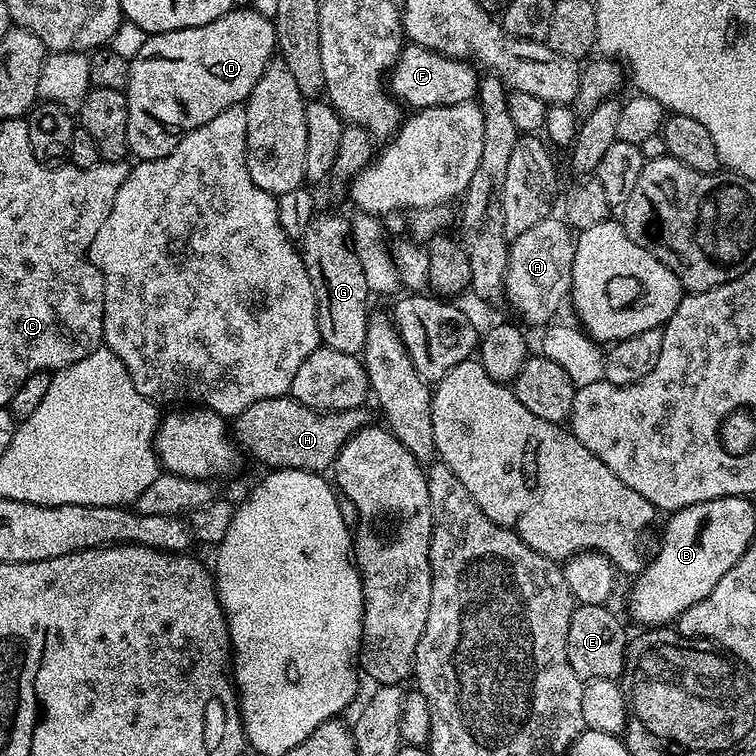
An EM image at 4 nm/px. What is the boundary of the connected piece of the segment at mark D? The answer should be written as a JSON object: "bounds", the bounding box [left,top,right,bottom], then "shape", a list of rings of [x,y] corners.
{"bounds":[126,7,277,161],"shape":[[[233,7],[231,12],[222,14],[206,26],[194,26],[182,30],[157,32],[149,35],[142,46],[140,57],[130,63],[130,78],[126,95],[128,97],[128,150],[137,161],[157,160],[174,146],[180,139],[198,126],[218,118],[222,110],[243,105],[248,99],[254,82],[262,78],[269,60],[277,51],[275,26],[267,16],[258,14],[255,7]]]}

